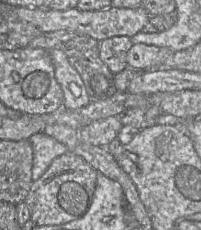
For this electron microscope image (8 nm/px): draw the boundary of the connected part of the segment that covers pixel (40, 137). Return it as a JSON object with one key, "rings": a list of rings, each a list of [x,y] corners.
{"rings":[[[44,133],[34,134],[28,140],[34,155],[32,180],[36,181],[46,172],[53,160],[68,152],[68,149],[64,144]]]}

